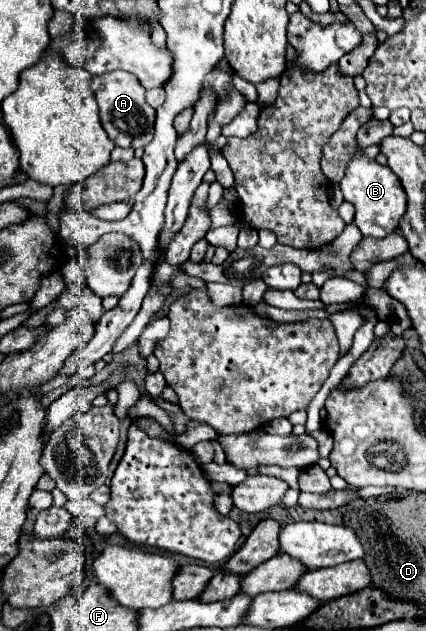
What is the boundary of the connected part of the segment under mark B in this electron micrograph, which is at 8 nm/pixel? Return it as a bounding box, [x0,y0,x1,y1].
[340,153,406,239]

